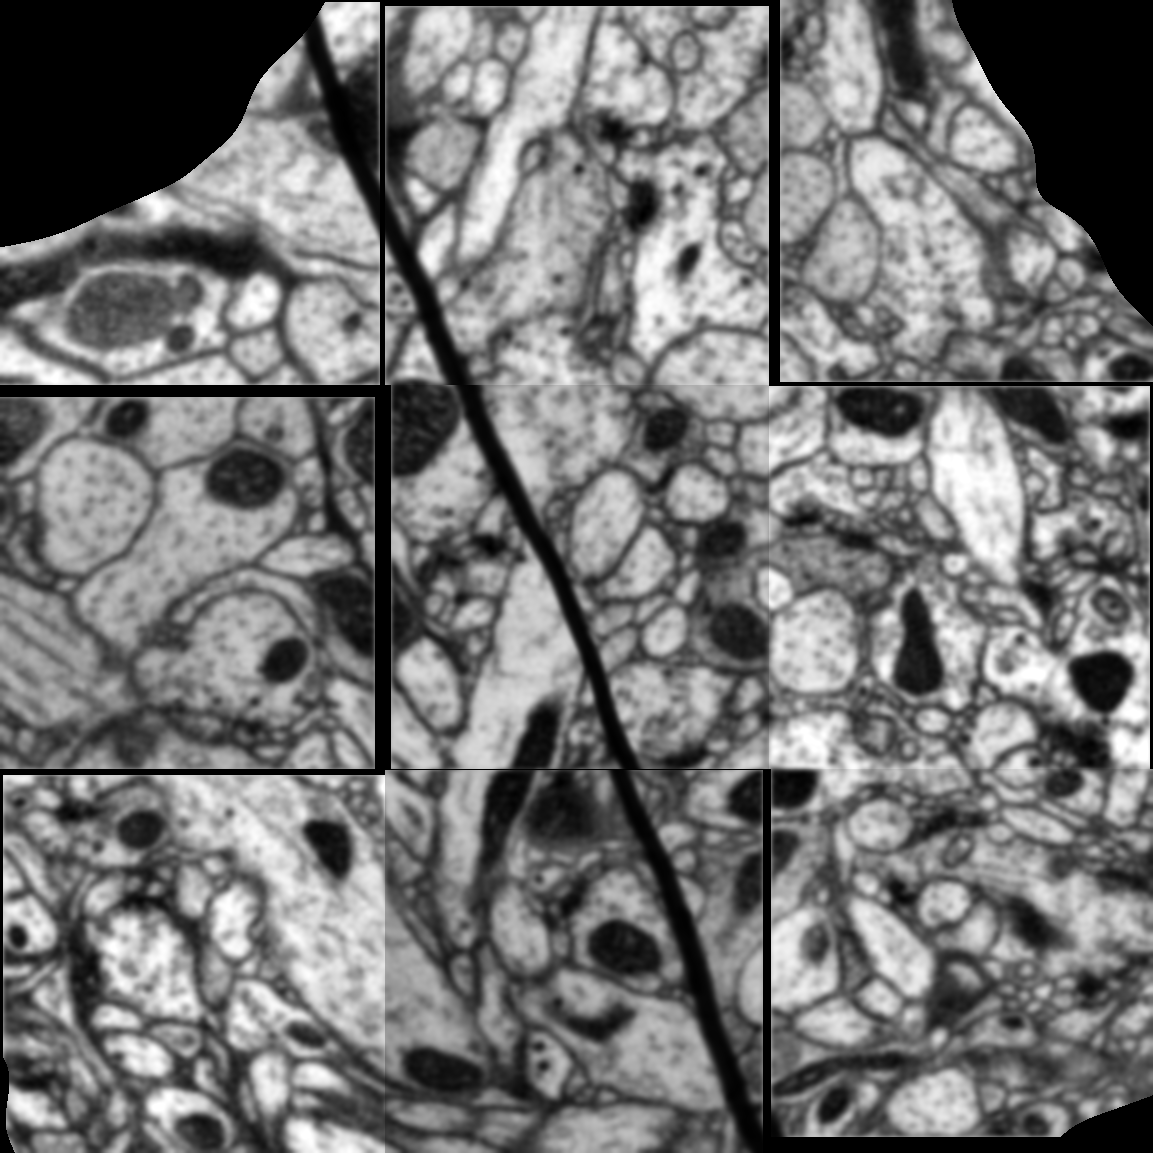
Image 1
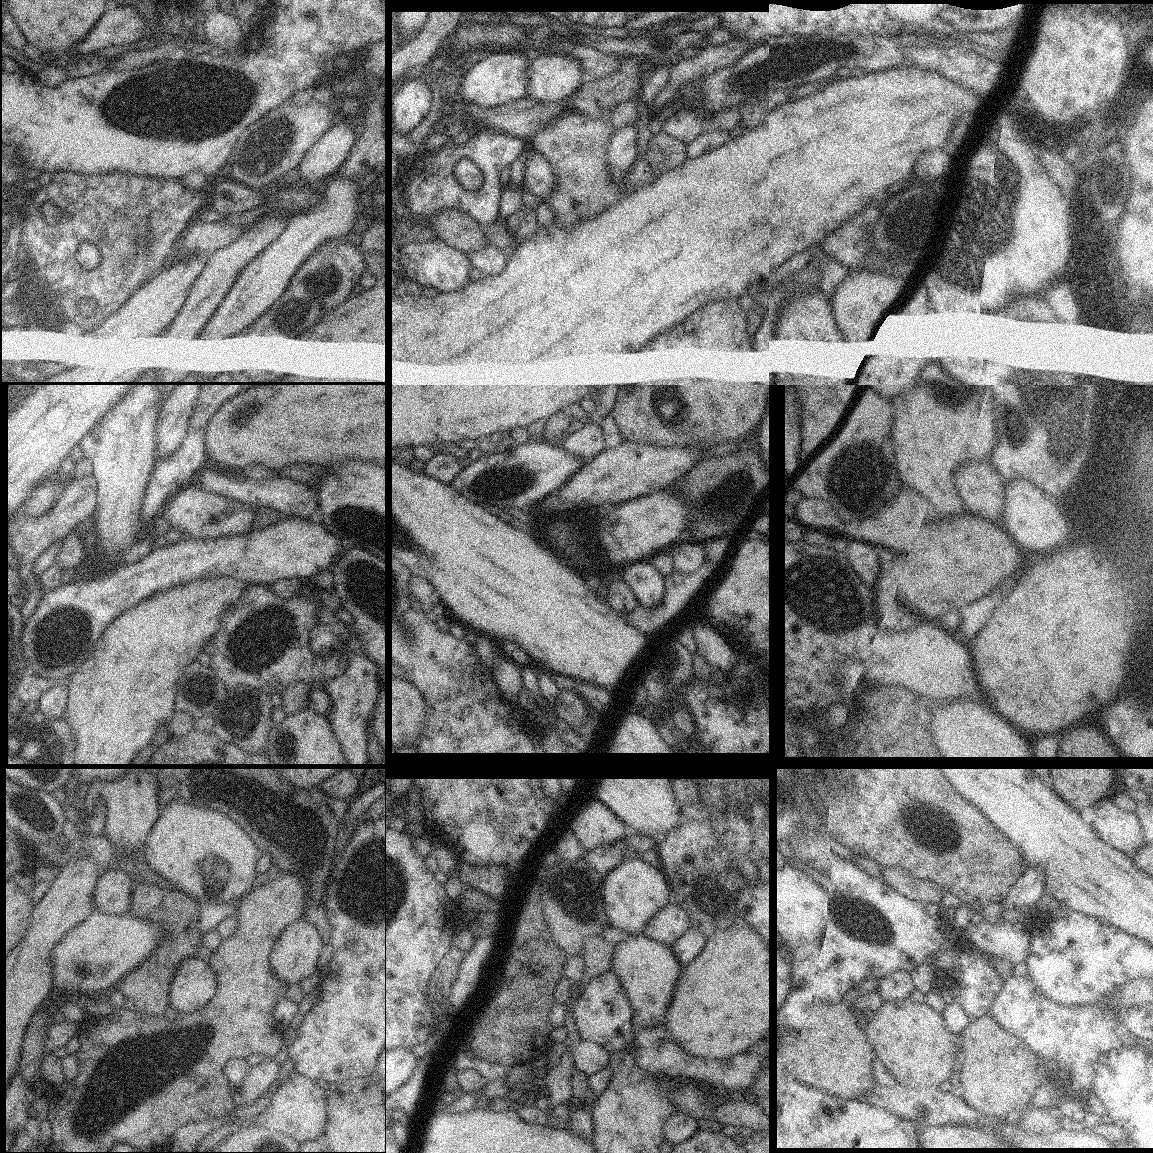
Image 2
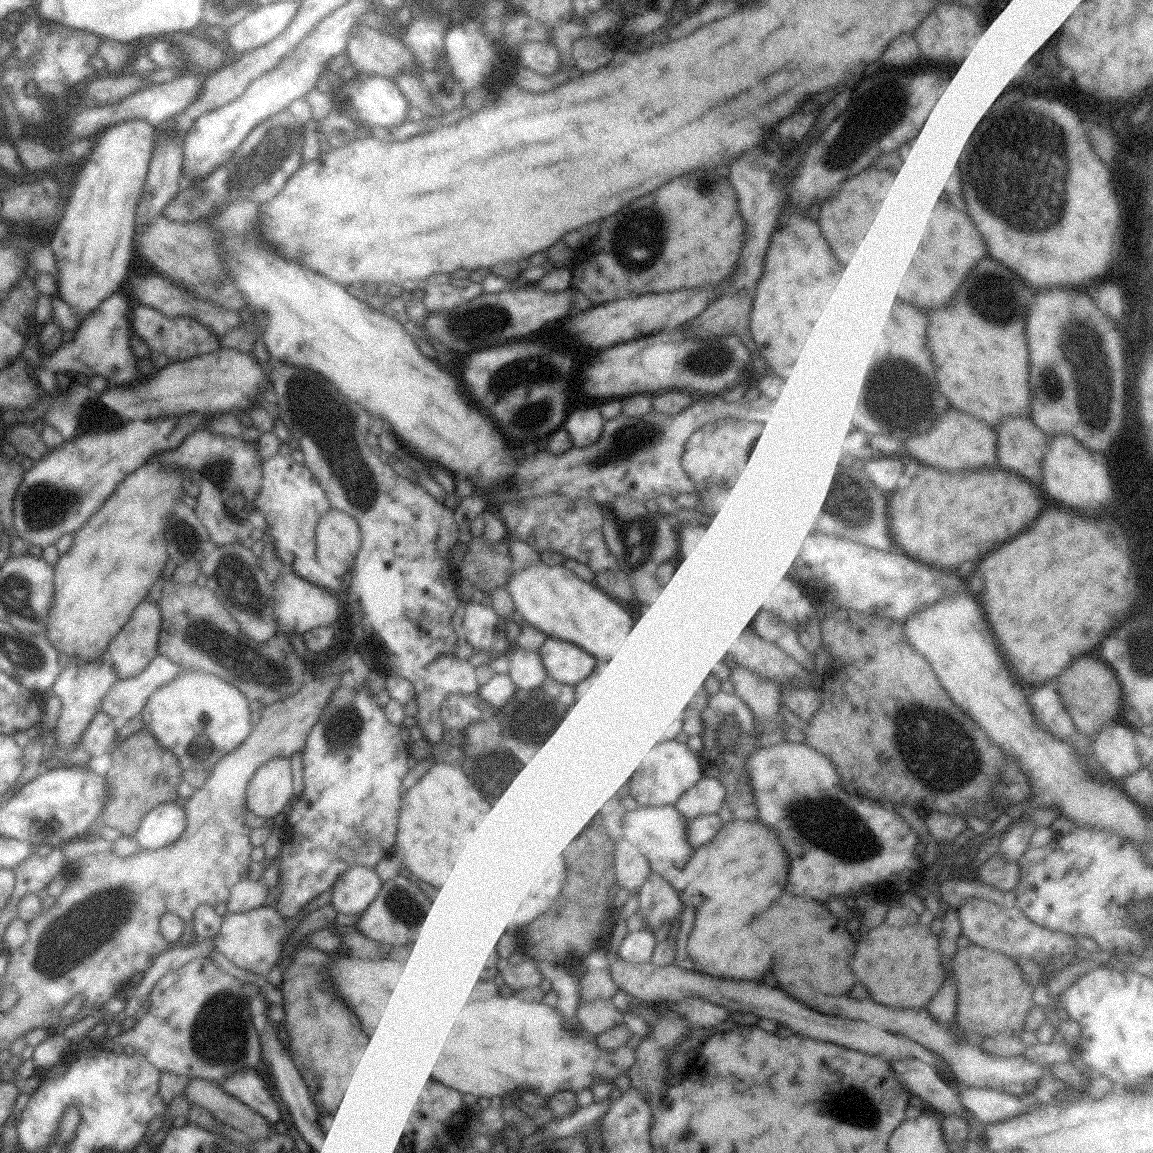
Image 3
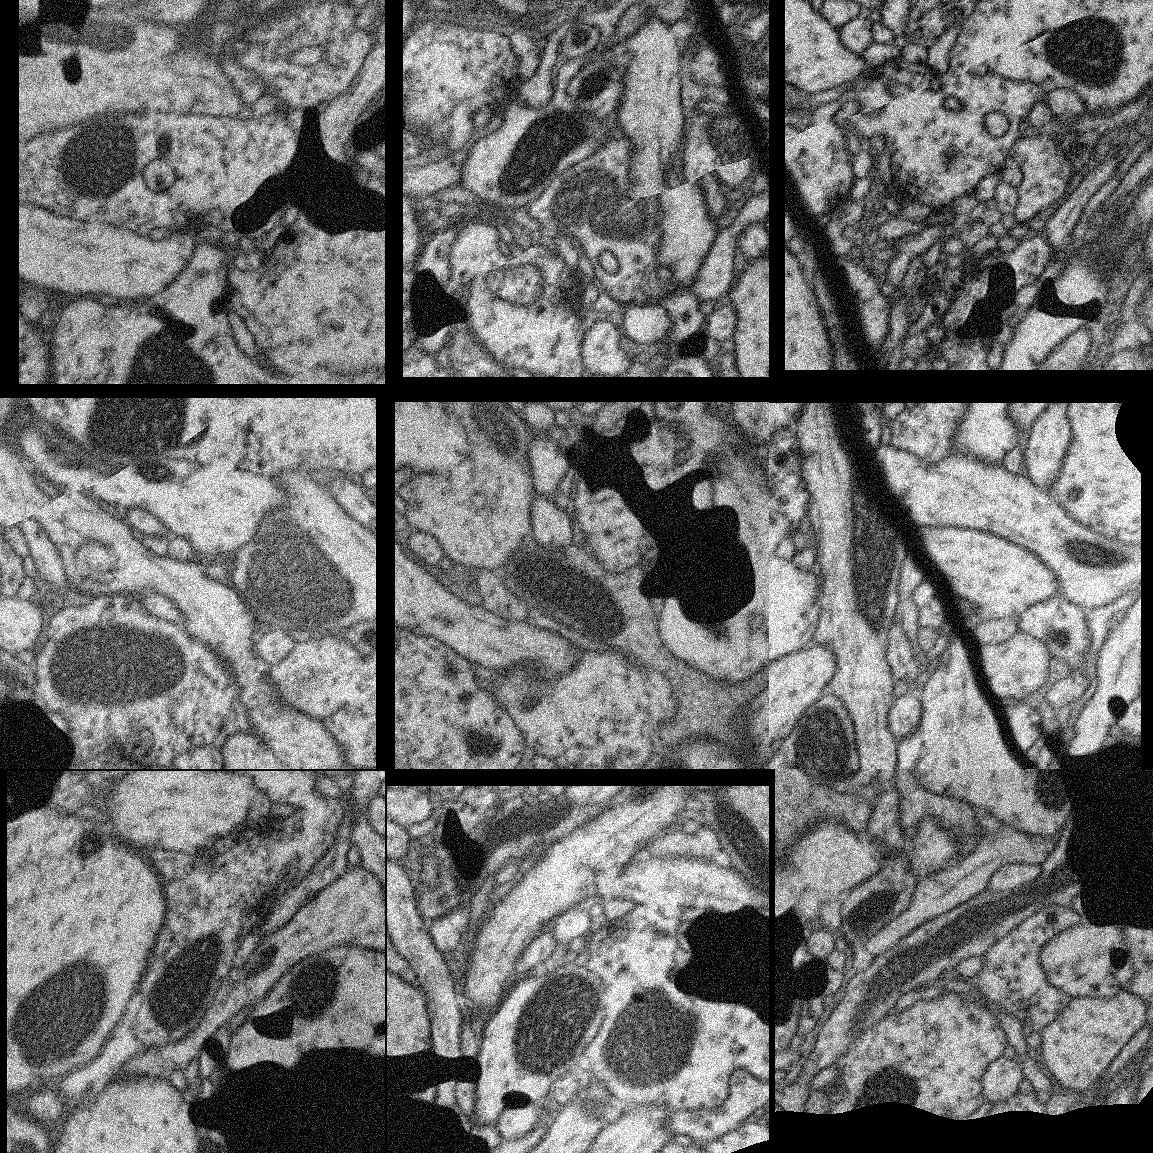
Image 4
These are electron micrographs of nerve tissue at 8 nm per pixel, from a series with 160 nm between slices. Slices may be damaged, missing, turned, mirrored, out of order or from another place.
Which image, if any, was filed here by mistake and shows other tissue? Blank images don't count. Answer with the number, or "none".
4

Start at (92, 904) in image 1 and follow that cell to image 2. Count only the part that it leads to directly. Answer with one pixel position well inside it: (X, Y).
(540, 179)

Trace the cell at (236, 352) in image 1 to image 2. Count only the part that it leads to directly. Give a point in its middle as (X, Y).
(982, 488)

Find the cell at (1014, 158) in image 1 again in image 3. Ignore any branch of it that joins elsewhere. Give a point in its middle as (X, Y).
(917, 1152)

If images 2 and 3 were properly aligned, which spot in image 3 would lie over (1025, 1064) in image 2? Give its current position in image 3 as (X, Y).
(1009, 986)

